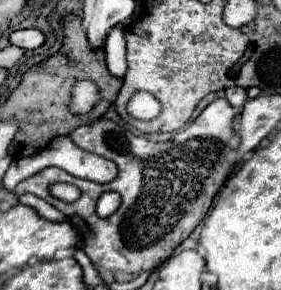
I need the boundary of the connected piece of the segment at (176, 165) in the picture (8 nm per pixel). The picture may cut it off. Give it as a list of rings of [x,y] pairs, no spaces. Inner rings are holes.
[[[216,98],[206,106],[206,110],[186,126],[186,130],[178,132],[168,142],[150,142],[140,136],[130,134],[120,124],[100,118],[92,124],[78,126],[72,138],[78,146],[90,148],[94,154],[112,160],[118,166],[118,176],[108,184],[96,184],[88,180],[80,180],[64,172],[62,168],[44,168],[34,176],[22,180],[16,186],[16,194],[32,192],[38,198],[50,202],[58,208],[66,218],[70,218],[72,226],[78,230],[80,238],[88,242],[88,258],[92,262],[100,262],[110,272],[124,270],[138,274],[142,264],[154,262],[162,264],[170,258],[170,224],[172,224],[172,252],[176,246],[188,238],[188,234],[202,222],[208,208],[212,206],[214,196],[224,186],[232,172],[232,148],[230,138],[234,134],[234,120],[240,112],[228,104],[226,98]],[[54,182],[70,182],[82,190],[82,196],[66,204],[48,194],[48,186]],[[102,192],[118,192],[122,196],[122,206],[110,218],[100,218],[96,214],[96,202]]]

